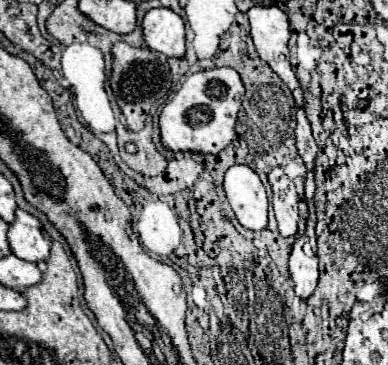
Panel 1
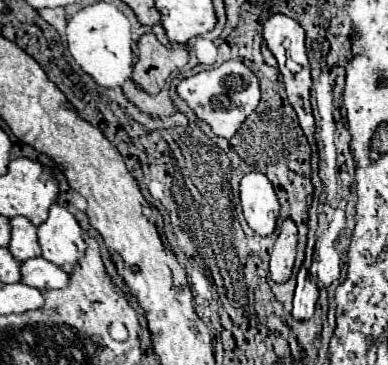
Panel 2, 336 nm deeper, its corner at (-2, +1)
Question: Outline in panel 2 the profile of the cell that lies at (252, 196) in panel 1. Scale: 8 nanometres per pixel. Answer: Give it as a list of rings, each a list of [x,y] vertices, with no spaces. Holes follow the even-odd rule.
[[[262,172],[246,174],[240,182],[240,200],[248,226],[258,236],[270,236],[280,216],[280,202],[272,182]]]

